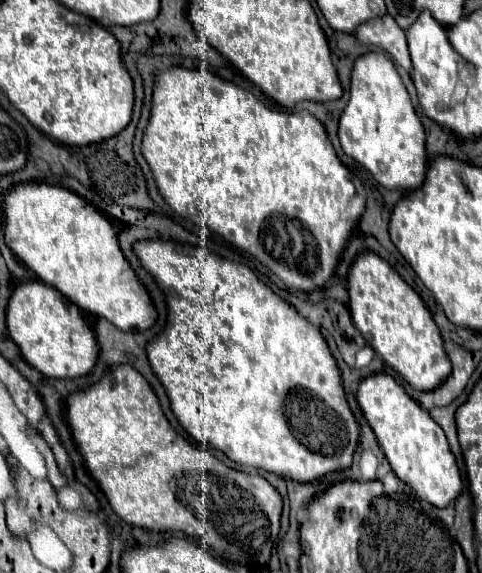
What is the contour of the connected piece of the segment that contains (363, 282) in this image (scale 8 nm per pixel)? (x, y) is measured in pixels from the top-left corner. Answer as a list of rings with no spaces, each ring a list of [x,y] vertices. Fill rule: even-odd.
[[[369,249],[361,251],[347,277],[347,293],[351,319],[373,351],[417,391],[439,387],[451,373],[441,333],[421,297],[389,267],[389,263]]]

